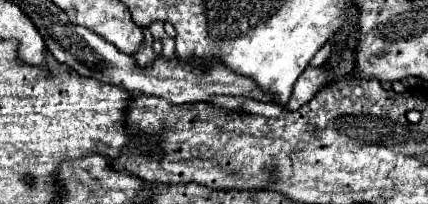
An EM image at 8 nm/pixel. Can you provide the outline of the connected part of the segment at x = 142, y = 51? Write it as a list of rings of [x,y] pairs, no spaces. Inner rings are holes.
[[[144,29],[144,41],[142,41],[142,45],[138,47],[138,51],[134,53],[134,59],[136,59],[142,67],[148,67],[150,61],[152,61],[152,57],[156,55],[156,53],[152,51],[152,43],[154,43],[154,39],[152,39],[150,31]]]

